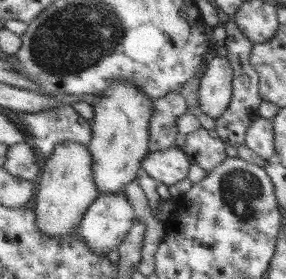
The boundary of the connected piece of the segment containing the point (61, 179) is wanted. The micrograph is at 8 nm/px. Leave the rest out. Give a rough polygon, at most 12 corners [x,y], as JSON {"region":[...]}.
{"region":[[79,142],[47,160],[34,204],[39,229],[80,227],[100,196]]}

